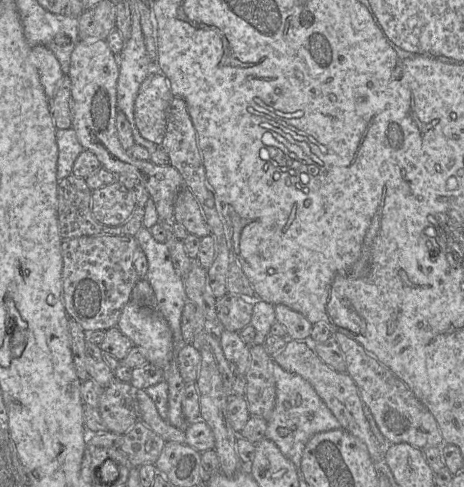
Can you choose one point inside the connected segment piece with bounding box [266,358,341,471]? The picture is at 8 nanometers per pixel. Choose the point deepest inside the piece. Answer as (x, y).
(299, 413)

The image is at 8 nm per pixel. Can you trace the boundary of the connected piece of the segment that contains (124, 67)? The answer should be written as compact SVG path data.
M132 28L131 36L126 41L120 58L120 75L117 85L117 105L127 117L135 144L141 145L151 153L159 145L146 140L141 136L134 121L134 102L145 78L153 71L153 65L146 53L143 36Z

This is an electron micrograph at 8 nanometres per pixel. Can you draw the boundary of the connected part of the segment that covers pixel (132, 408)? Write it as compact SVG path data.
M116 378L104 388L97 408L107 430L124 435L140 421L136 390L131 383Z

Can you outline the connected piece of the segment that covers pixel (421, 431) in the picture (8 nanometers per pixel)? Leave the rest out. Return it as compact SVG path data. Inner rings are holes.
M335 331L345 361L347 374L354 380L363 404L370 410L385 441L390 444L408 443L419 449L441 447L445 439L430 409L408 384L386 363L374 357L362 344L348 335Z

